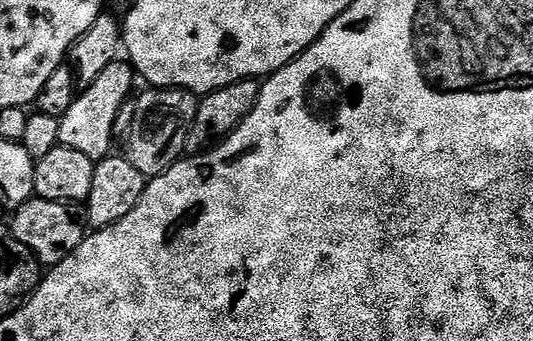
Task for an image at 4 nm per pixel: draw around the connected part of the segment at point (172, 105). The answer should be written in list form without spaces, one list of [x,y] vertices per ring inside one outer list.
[[[184,89],[145,90],[142,98],[135,100],[136,115],[130,133],[124,138],[124,155],[136,171],[140,171],[147,179],[159,177],[161,173],[172,168],[183,156],[188,139],[188,131],[192,127],[192,119],[198,110],[199,98]]]

